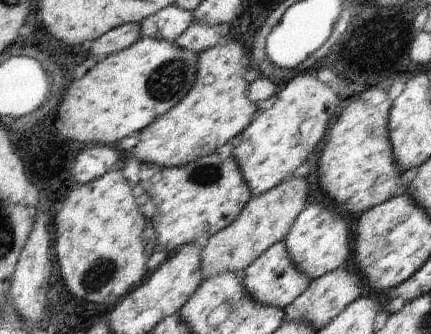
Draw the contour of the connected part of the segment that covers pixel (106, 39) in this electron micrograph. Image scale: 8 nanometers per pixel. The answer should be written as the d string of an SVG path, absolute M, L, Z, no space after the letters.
M123 24L94 39L89 47L89 53L92 55L111 55L128 48L139 39L141 39L139 24Z

